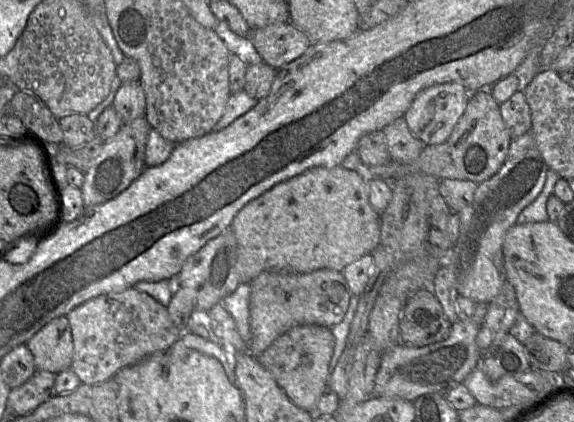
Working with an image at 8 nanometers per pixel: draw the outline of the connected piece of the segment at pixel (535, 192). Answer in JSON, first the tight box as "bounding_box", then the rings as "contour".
{"bounding_box":[443,131,549,304],"contour":[[[530,131],[512,140],[506,160],[490,179],[478,184],[472,202],[456,212],[459,218],[459,235],[453,247],[443,254],[443,264],[449,266],[456,278],[458,294],[475,303],[489,304],[506,281],[503,242],[508,230],[517,223],[521,211],[531,204],[543,189],[549,167],[540,154]]]}

